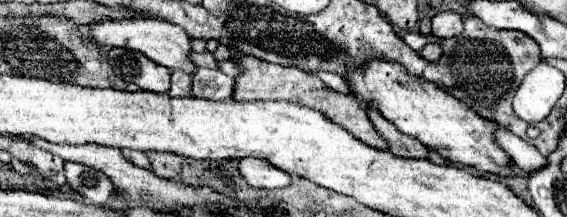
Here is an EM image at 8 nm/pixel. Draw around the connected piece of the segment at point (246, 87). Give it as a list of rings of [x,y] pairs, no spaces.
[[[249,55],[237,59],[243,65],[243,73],[237,77],[237,87],[233,93],[233,99],[237,101],[253,101],[253,99],[271,99],[271,101],[291,101],[299,105],[307,105],[311,109],[323,111],[323,115],[331,117],[335,123],[339,123],[343,129],[351,131],[357,139],[363,143],[377,147],[377,149],[387,149],[387,141],[377,133],[373,123],[367,117],[367,111],[361,107],[361,103],[353,95],[343,95],[333,89],[329,89],[317,75],[299,71],[297,67],[283,67],[277,63],[267,63],[261,59],[253,59]]]

